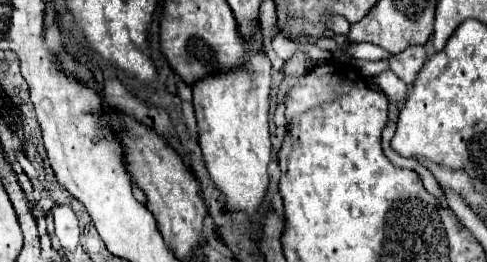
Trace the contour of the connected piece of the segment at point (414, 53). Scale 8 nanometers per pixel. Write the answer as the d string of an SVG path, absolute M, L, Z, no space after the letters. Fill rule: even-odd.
M408 47L404 53L394 55L390 59L390 69L406 83L412 85L416 81L416 73L420 73L424 61L428 61L424 47Z

